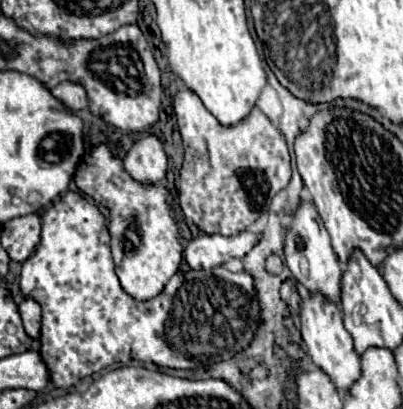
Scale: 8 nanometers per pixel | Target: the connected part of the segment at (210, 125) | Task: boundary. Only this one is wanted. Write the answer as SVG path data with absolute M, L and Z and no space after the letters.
M179 91L173 105L185 145L185 159L179 173L179 205L185 219L191 219L209 235L237 235L245 231L259 219L259 209L269 205L289 185L291 157L285 137L259 107L241 123L223 127L193 91Z

